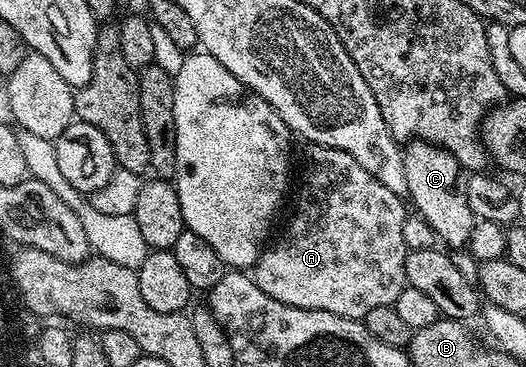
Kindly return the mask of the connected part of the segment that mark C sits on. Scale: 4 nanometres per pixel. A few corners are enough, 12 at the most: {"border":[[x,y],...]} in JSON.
{"border":[[446,149],[403,155],[408,200],[444,246],[464,248],[476,217]]}

